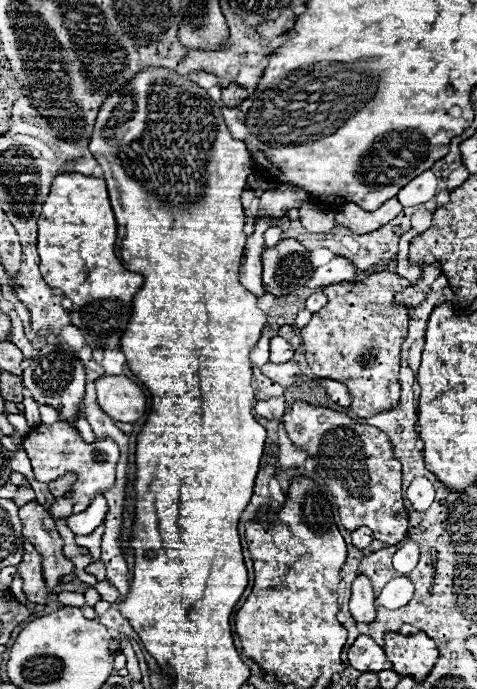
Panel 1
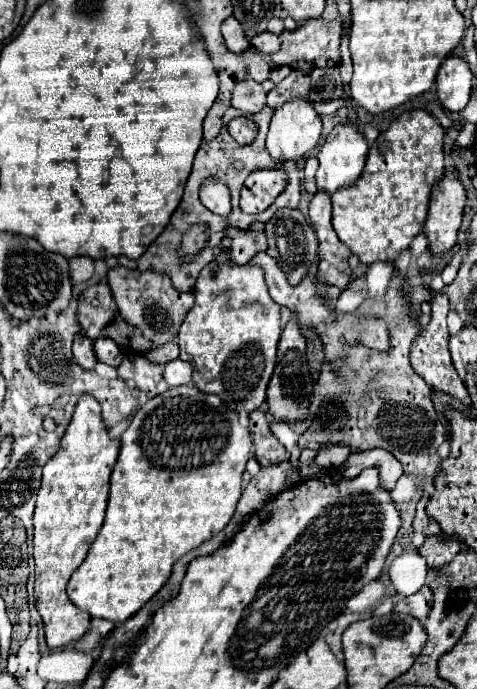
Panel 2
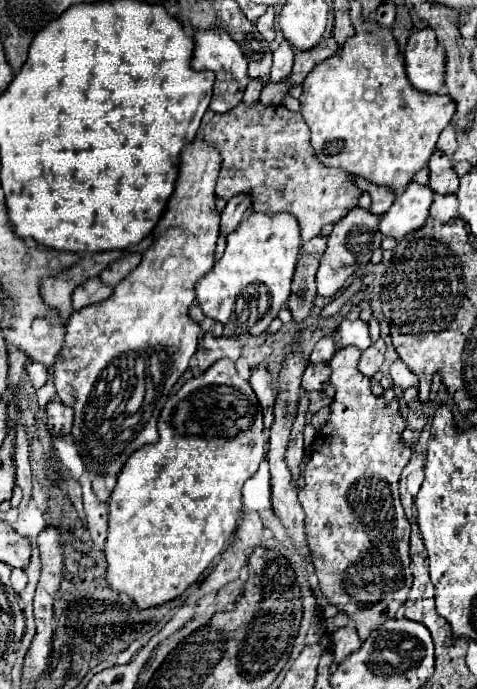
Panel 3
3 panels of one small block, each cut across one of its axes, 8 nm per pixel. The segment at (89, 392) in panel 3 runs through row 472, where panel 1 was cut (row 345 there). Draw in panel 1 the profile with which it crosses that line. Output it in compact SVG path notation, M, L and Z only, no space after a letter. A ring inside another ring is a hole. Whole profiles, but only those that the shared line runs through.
M60 172L50 186L38 218L40 272L52 288L60 288L74 302L70 320L94 348L118 348L120 336L132 314L134 292L144 278L126 270L114 254L116 220L110 208L106 182L76 172Z

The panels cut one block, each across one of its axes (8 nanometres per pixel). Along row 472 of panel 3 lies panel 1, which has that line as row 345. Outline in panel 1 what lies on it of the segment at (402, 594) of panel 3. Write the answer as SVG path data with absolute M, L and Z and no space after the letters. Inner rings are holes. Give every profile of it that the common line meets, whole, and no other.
M382 270L368 278L324 288L328 304L312 314L310 322L300 330L304 356L318 378L336 380L348 386L352 394L350 410L360 418L396 408L400 402L400 346L408 332L408 314L394 296L408 280L400 274Z

